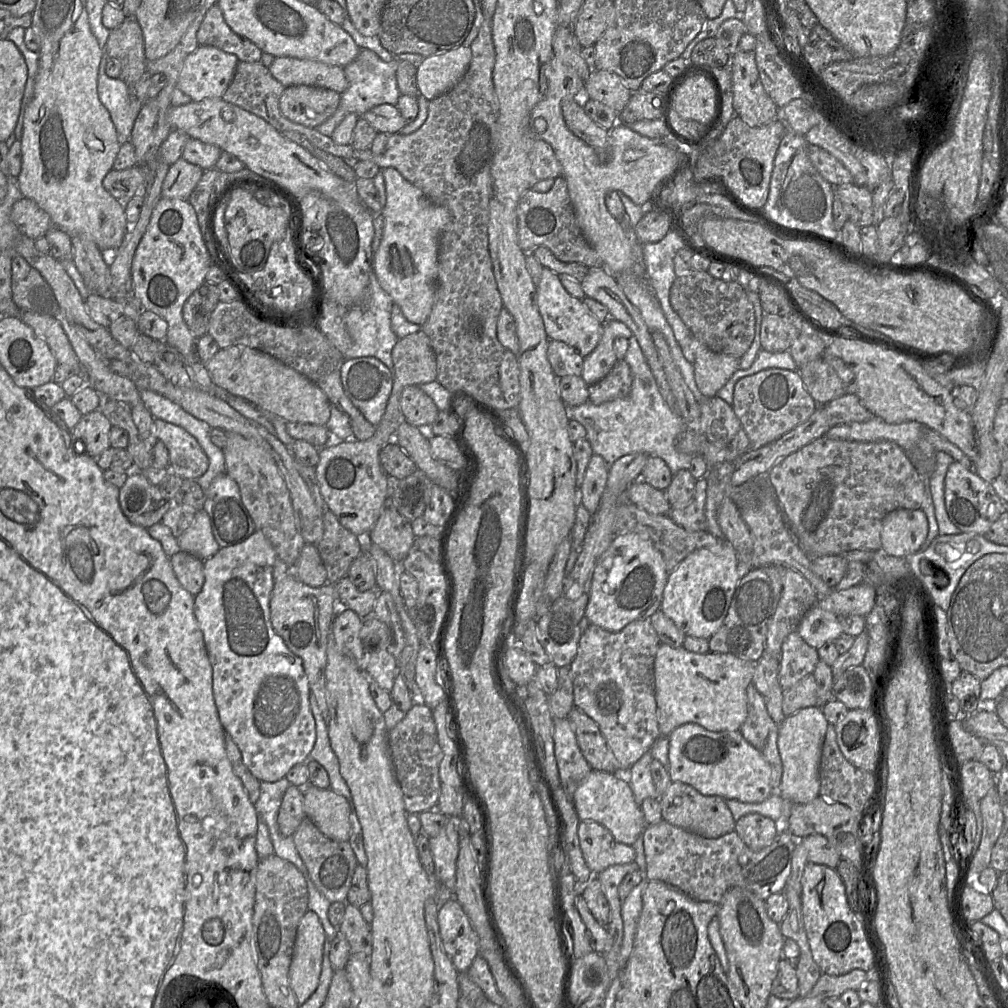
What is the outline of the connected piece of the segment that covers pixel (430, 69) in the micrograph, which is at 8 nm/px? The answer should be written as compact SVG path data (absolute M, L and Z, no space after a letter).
M459 46L424 59L417 67L417 87L428 100L452 89L465 75L471 62L470 47Z

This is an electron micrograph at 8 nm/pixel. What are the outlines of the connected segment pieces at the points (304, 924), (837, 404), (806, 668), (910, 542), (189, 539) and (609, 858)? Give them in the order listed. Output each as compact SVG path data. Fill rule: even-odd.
M307 910L301 918L289 969L291 988L298 1005L315 992L322 970L325 930L318 915Z
M845 393L825 406L830 428L841 423L865 422L874 415L865 408L856 394Z
M797 631L791 632L781 647L778 679L782 690L790 689L803 677L813 674L819 660L817 649L809 646Z
M896 509L882 522L882 550L895 557L907 557L919 551L929 531L922 509Z
M204 509L195 513L191 525L177 540L181 551L201 560L211 558L220 549L212 532L210 518Z
M580 821L578 836L584 860L594 875L612 865L627 864L635 860L635 850L632 846L617 842L606 827L595 821Z

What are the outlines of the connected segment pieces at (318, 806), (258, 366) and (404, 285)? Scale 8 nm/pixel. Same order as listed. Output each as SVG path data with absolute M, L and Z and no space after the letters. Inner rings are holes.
M313 785L303 788L303 809L328 838L348 842L351 831L350 806L342 795Z
M245 345L222 348L205 363L205 367L215 385L286 422L325 426L329 420L331 404L324 392L304 375L261 350Z
M395 168L381 170L386 190L386 205L381 212L384 228L380 245L373 253L372 270L404 317L421 326L427 321L435 301L439 240L451 220L451 213L445 206L431 201Z

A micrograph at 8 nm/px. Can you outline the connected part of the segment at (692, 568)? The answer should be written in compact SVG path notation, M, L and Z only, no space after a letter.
M719 540L712 547L700 548L690 553L668 574L660 610L685 636L709 640L727 615L739 579L737 552L729 542Z

